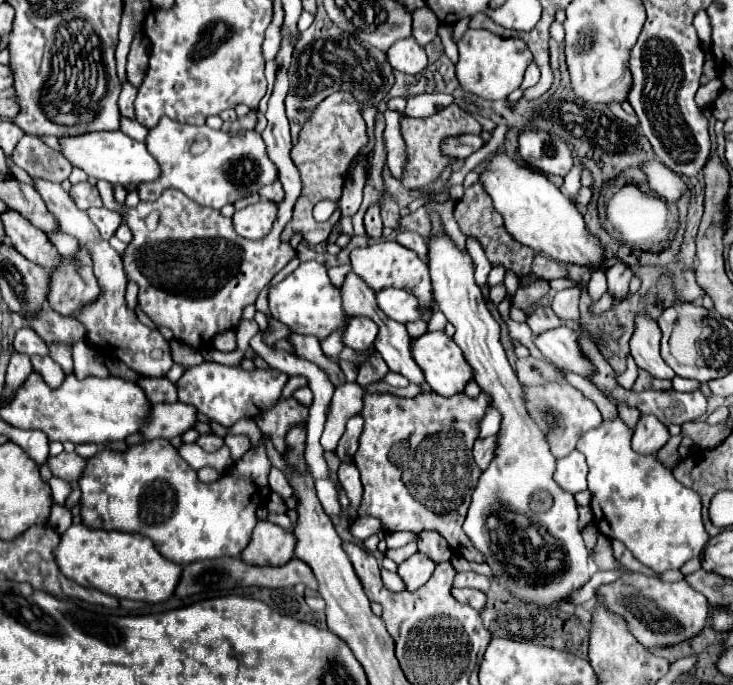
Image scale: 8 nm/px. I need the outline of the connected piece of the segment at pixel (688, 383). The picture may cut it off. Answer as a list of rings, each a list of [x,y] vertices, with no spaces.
[[[674,376],[672,386],[674,386],[674,390],[680,390],[680,392],[694,392],[694,390],[700,390],[702,384],[696,380],[684,380],[680,376]]]

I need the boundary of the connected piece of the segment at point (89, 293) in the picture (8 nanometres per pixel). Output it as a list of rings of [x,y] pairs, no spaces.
[[[80,254],[80,260],[66,260],[58,270],[52,272],[52,284],[48,302],[50,306],[64,314],[76,316],[84,304],[92,304],[100,296],[100,284],[92,274],[92,260],[88,254]]]

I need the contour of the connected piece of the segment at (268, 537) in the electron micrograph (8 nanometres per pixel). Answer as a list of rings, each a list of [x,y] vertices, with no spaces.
[[[262,520],[256,524],[252,540],[248,542],[248,548],[244,548],[240,558],[246,564],[280,566],[294,556],[294,544],[296,536],[292,532],[286,532],[280,526]]]

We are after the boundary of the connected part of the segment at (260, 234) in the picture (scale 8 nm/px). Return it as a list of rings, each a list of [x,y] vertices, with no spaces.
[[[260,200],[244,210],[234,212],[232,216],[234,230],[242,238],[260,240],[272,230],[272,224],[276,222],[276,212],[278,212],[278,204],[272,204],[270,200]]]

